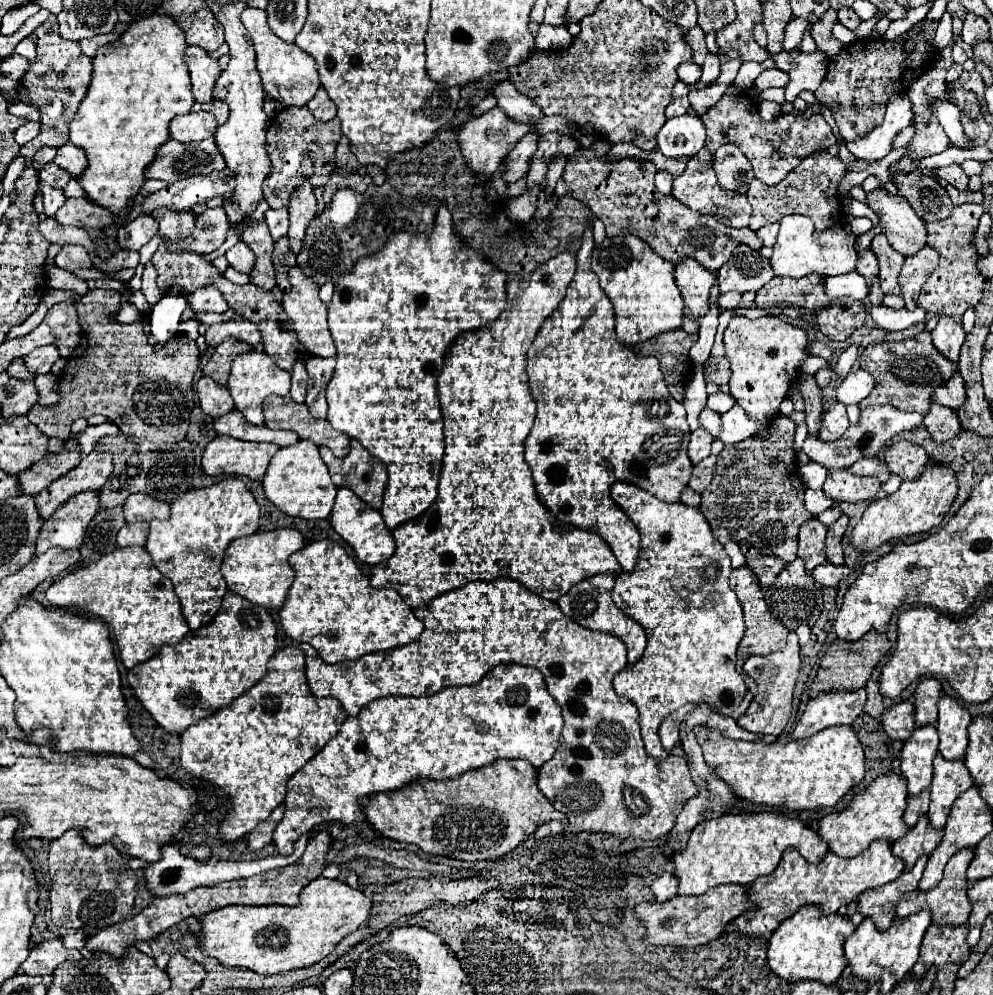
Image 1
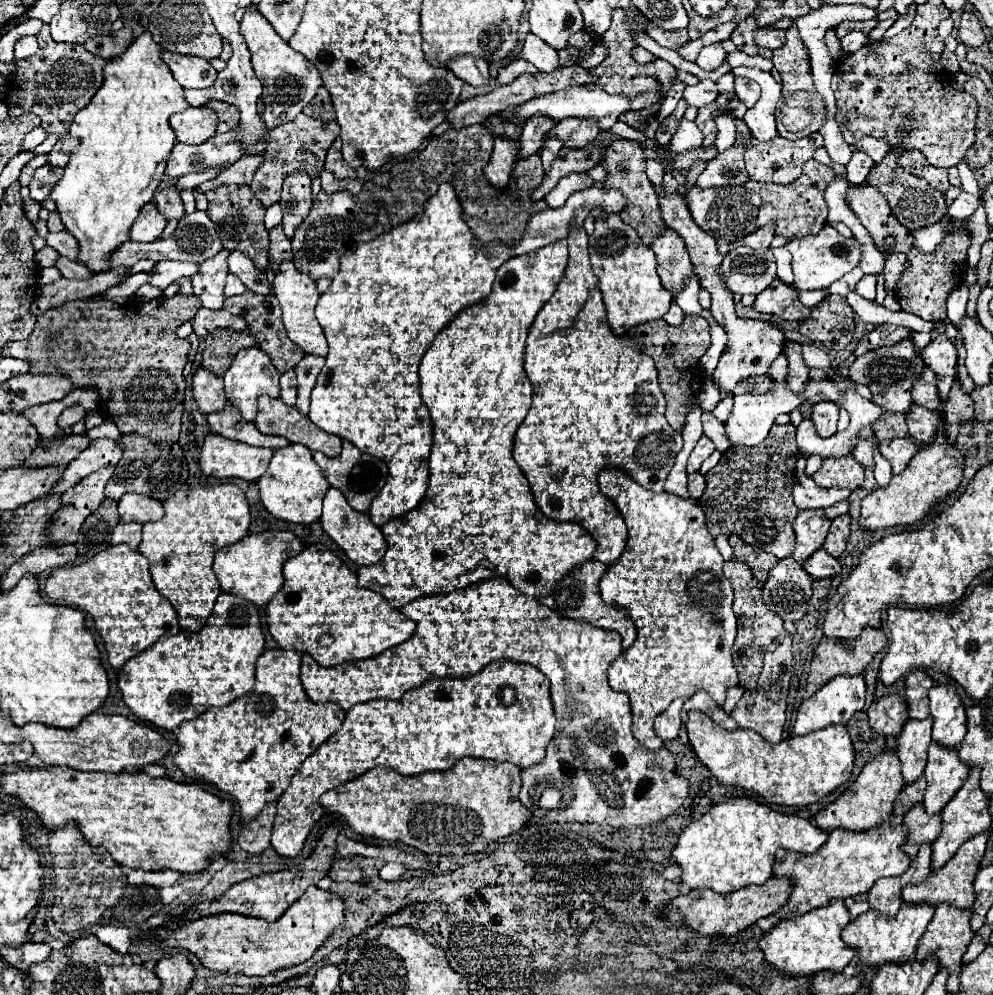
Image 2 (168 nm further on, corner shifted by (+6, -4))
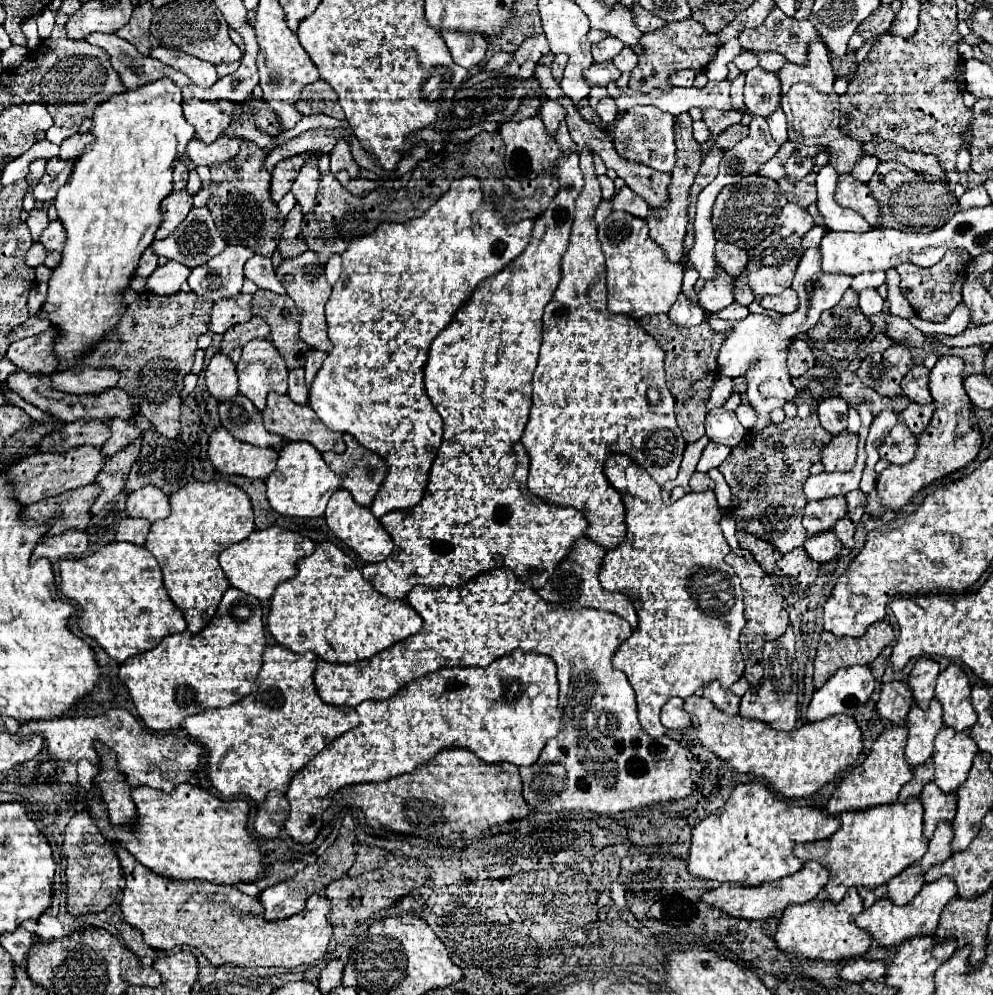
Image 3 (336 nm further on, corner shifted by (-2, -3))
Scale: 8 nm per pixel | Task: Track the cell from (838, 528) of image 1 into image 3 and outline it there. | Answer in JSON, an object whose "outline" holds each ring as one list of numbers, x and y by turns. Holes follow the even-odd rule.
{"outline":[[856,507,856,509,848,511,848,513,846,513,840,521,836,521,836,525,834,525,834,533,838,535,838,539,842,541,842,545,848,547,848,549,854,547,854,539,852,539,852,537,854,537,854,529,856,529,856,525,858,525,862,513,864,513,864,507]]}

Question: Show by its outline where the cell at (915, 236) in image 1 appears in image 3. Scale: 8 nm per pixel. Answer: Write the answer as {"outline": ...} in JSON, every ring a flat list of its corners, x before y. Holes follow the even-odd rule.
{"outline":[[850,173,838,177,836,185,836,203,840,207,854,209,860,213,870,225,874,225,880,217,880,207,876,205,876,199,868,191,868,185,856,181]]}

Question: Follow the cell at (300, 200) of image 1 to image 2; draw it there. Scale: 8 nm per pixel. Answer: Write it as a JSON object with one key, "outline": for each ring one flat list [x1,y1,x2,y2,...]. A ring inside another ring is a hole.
{"outline":[[294,172,284,178,282,186,282,200,280,206,284,210,282,228,288,238,294,236,296,228,302,224,302,220,308,216,312,206,312,194,310,194,310,178,306,172]]}

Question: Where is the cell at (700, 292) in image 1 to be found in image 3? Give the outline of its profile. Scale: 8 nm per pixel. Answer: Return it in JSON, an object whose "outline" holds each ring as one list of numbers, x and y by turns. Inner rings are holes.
{"outline":[[680,113,676,117,674,133,676,133,676,165,670,173,672,181,668,185,668,205,664,205,664,209,650,209,650,215,648,215,646,221,648,221,648,227,650,227,650,237,666,251,666,255,672,263,680,263,682,241,684,241,686,227,688,227,690,187,692,187,694,177,696,177,696,173,702,165,702,149,700,149,700,143,692,135,692,117,688,113]]}

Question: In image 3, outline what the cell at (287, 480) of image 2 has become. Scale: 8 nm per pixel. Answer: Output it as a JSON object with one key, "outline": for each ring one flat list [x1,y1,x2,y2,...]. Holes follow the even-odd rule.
{"outline":[[286,443,280,451,278,465,266,479,268,501,274,511,290,517,320,517,334,491,340,489,340,477,324,463,322,455,310,443]]}

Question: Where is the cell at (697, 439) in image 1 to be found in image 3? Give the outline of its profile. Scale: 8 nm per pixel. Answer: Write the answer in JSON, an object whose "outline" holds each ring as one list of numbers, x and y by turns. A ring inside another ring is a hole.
{"outline":[[710,441,698,461,698,471,710,471,714,467,720,467,720,463,730,455,732,447,726,447,726,445,720,445,720,443,714,443]]}

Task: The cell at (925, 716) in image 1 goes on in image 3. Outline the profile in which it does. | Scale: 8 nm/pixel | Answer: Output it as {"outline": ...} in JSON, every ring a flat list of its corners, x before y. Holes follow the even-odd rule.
{"outline":[[918,659,908,675,908,683,918,707,928,709,930,699,934,697,934,683,940,673,940,665,934,659]]}

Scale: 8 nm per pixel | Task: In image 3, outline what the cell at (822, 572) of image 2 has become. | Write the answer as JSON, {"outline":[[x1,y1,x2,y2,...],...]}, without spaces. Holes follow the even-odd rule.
{"outline":[[828,529,828,531,824,531,824,533,818,533,818,535,808,537,808,539,804,541,804,549,806,549,806,553,808,553,812,559,816,559,818,563,826,563,826,561,838,557,842,545,840,545,838,537,834,535,834,531]]}

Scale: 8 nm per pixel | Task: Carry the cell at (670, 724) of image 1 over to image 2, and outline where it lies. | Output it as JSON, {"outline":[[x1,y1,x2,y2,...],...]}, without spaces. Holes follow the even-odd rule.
{"outline":[[674,700,666,712,662,712,656,722,654,722,654,732,660,740,674,740,678,736,678,730,680,730,680,710,682,710,682,704,684,700]]}

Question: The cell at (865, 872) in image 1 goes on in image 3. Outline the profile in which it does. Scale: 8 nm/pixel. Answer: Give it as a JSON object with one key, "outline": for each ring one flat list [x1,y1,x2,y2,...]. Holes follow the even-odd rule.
{"outline":[[914,797,912,801,894,801,888,805,878,805,878,807,868,807,864,811,848,811,840,815,840,829,822,841,816,843,800,843,796,845,794,853,802,861,818,861,826,865,830,871,830,881,824,887,828,893,830,901,840,901,850,887,866,887,866,889,876,889,884,883,888,883,894,875,910,867,912,863,920,861,922,855,928,849,928,841,922,833,922,801,920,797]]}

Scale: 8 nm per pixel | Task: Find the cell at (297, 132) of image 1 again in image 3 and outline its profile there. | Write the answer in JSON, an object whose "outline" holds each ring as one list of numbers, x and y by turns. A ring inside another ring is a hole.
{"outline":[[304,153,304,155,296,155,296,157,290,157,290,159,284,159,280,161,280,165,274,167,272,171,272,199,278,203,292,187,292,181,296,179,300,167,306,163,310,155]]}

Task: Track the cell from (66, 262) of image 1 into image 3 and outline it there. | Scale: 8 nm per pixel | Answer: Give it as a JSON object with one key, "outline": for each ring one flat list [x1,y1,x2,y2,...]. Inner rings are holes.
{"outline":[[34,241,32,247,30,247,28,253,26,253,26,263,28,263,30,267,36,267,36,265,42,265,42,263,44,263,44,257,46,257,44,245,42,245,40,241]]}

